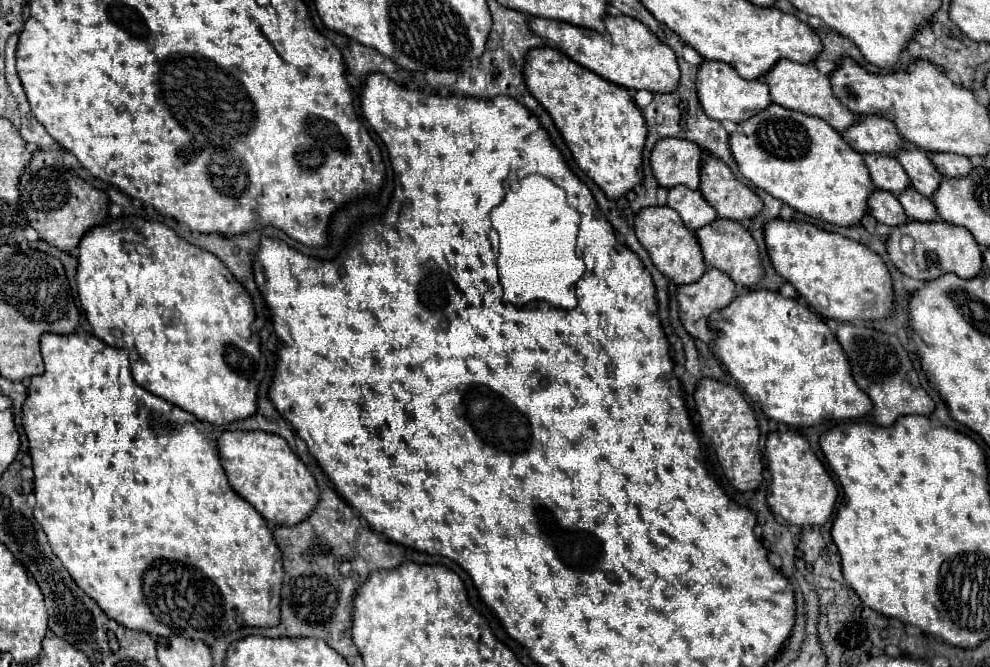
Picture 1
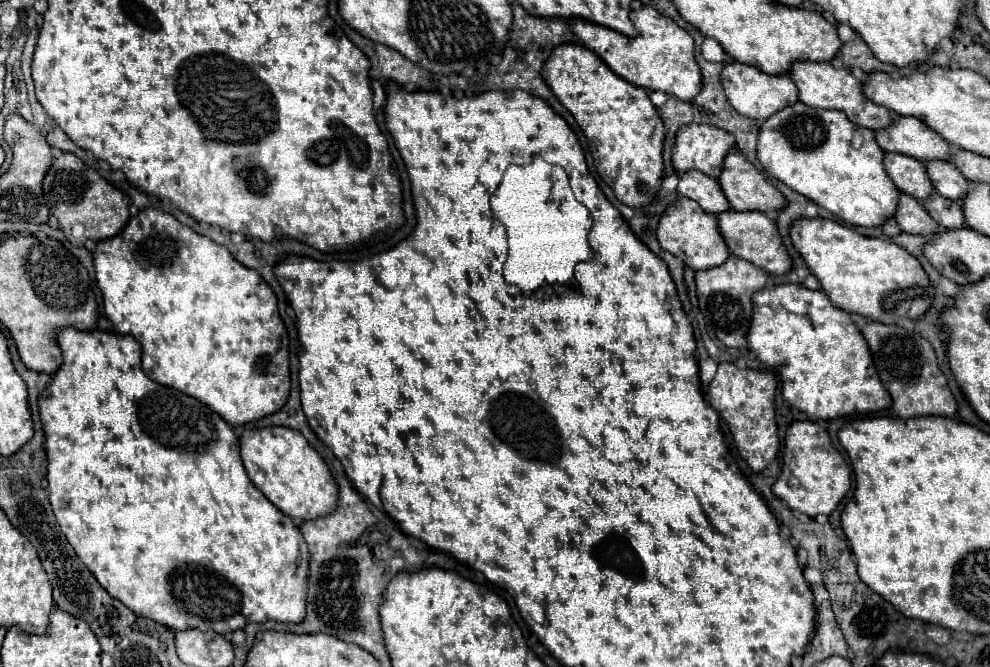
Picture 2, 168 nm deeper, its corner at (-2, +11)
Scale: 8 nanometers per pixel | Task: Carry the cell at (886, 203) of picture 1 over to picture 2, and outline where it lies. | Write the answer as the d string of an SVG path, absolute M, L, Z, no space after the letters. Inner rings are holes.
M900 193L900 197L898 197L898 207L896 207L894 219L906 233L930 235L930 233L940 231L938 223L926 213L926 209L920 205L920 201L916 201L914 197L904 195L904 193Z

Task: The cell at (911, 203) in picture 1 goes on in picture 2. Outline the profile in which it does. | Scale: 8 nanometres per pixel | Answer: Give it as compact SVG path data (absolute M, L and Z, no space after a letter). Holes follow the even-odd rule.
M930 195L926 201L922 201L924 209L928 211L928 215L942 227L946 229L958 229L962 225L966 225L962 209L958 205L958 201L946 199L942 195Z

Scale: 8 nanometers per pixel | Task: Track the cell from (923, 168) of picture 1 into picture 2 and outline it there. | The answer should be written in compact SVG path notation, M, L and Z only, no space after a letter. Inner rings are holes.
M928 161L924 163L924 167L936 193L940 193L942 197L960 199L968 191L968 179L964 179L950 161Z

